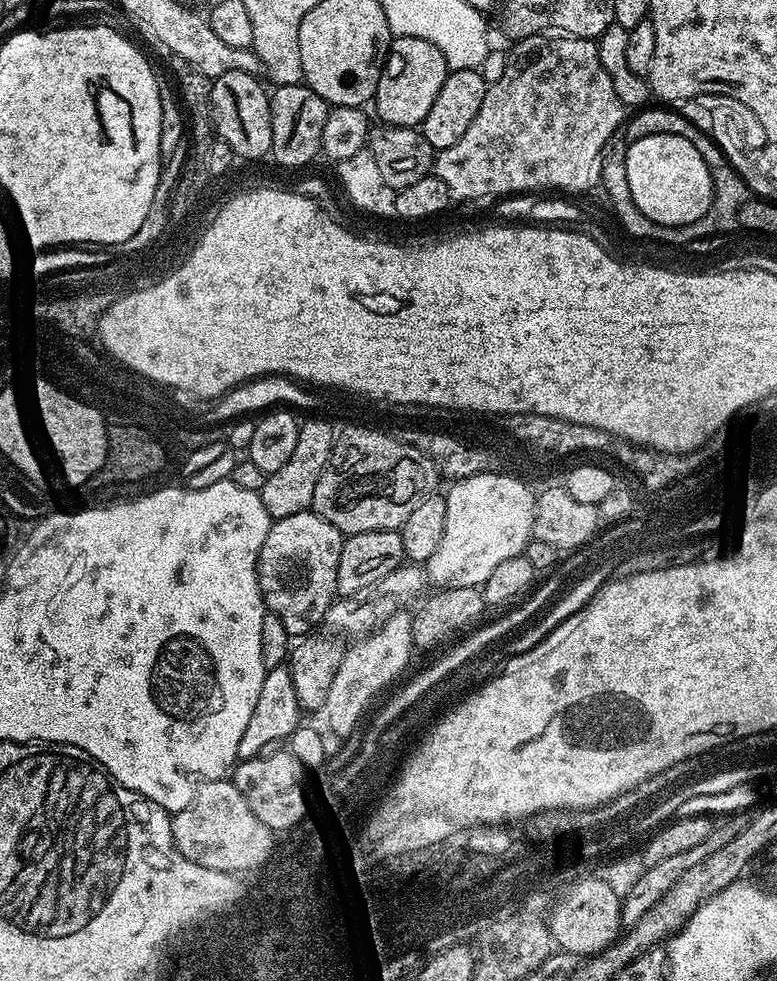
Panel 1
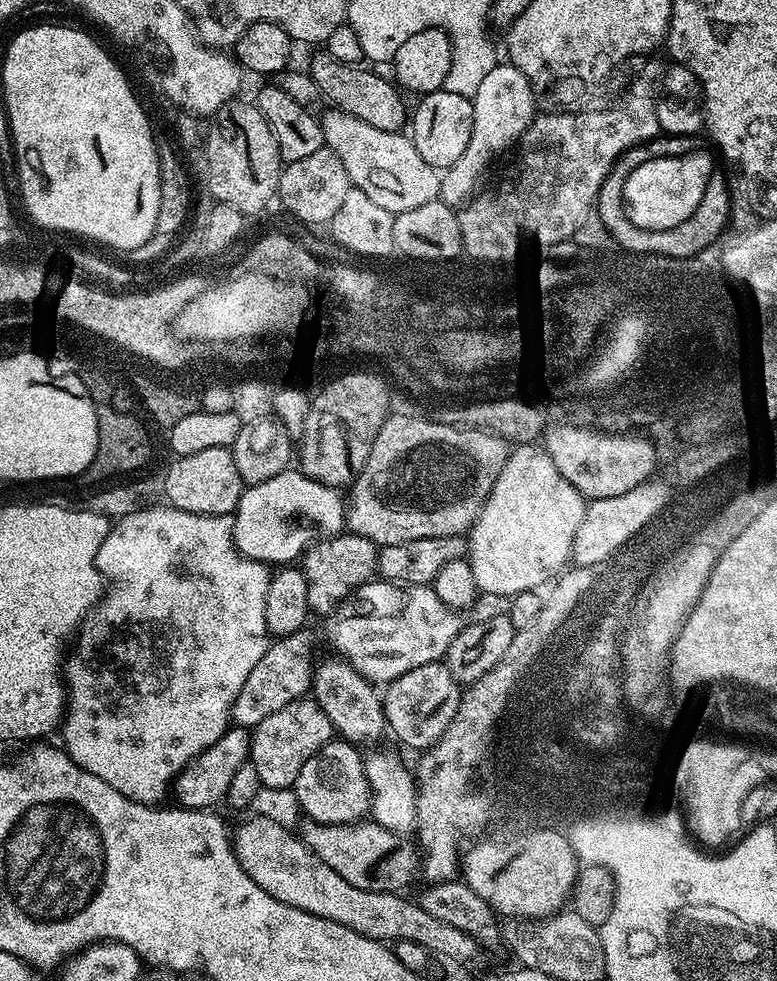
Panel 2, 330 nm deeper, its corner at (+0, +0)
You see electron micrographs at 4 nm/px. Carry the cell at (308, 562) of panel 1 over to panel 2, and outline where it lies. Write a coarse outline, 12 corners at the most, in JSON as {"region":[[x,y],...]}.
{"region":[[348,532],[302,557],[313,613],[377,575],[378,545]]}

